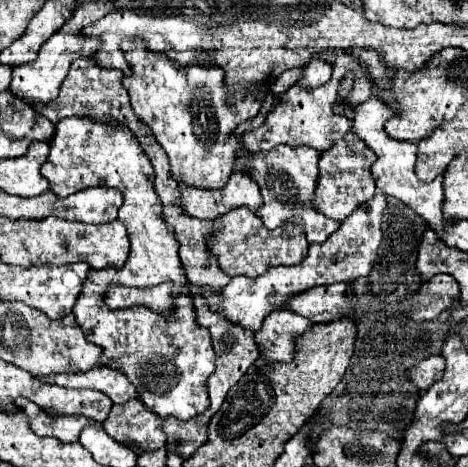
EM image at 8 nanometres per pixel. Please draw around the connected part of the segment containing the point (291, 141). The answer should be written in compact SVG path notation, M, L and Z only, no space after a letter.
M343 52L343 54L337 56L337 62L333 66L333 76L331 76L331 80L327 84L317 86L317 88L291 86L287 92L283 92L283 96L277 96L273 106L271 106L271 110L265 116L263 126L259 126L255 130L249 130L249 132L245 132L241 136L243 146L253 154L263 152L263 150L271 150L271 148L275 148L279 144L287 144L287 146L293 146L293 148L305 144L305 146L315 148L317 152L329 150L337 140L341 140L351 130L351 120L333 114L333 104L335 104L335 98L337 98L337 92L339 92L339 82L351 70L355 74L353 104L365 102L373 92L373 82L367 80L367 76L363 74L361 64L357 64L355 58L351 58L351 56L347 56Z

